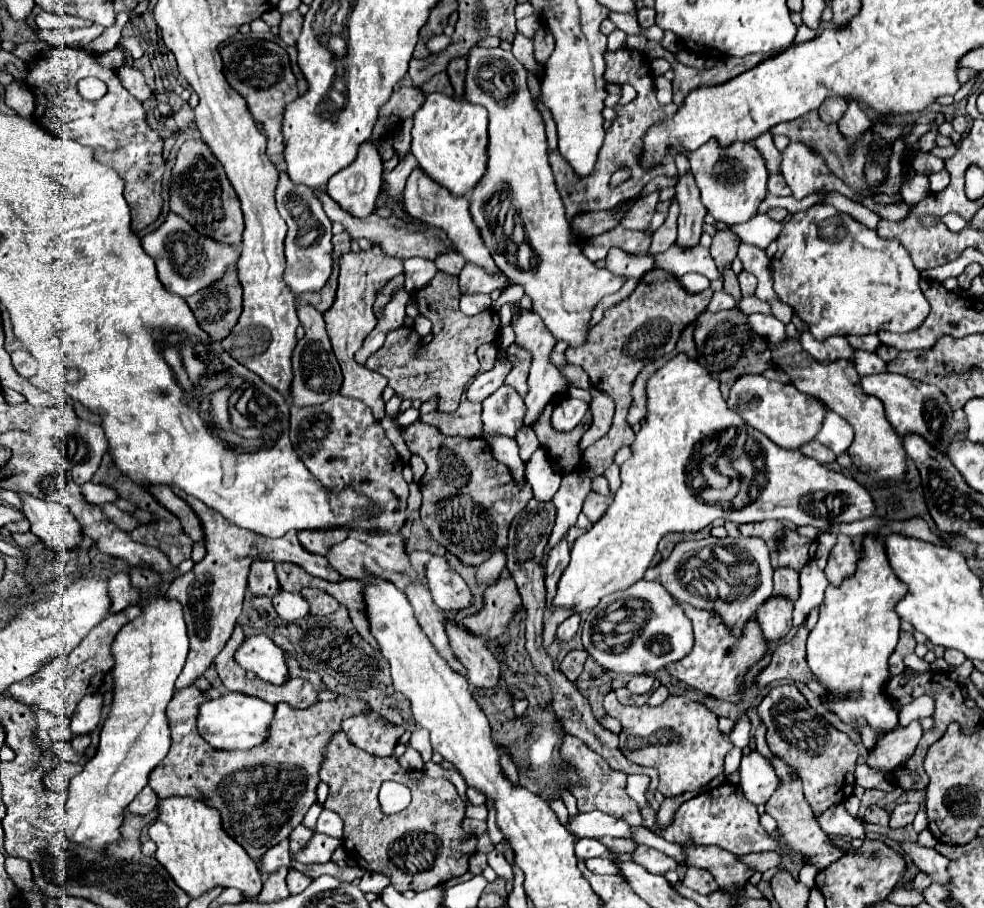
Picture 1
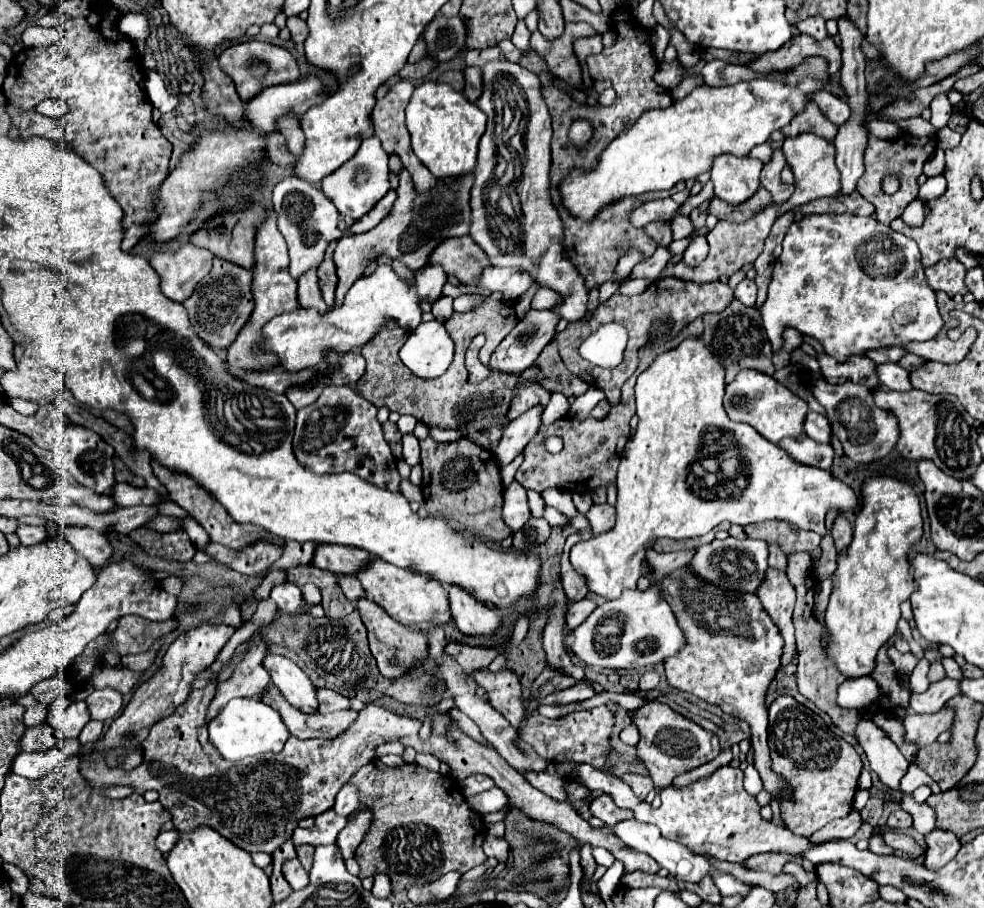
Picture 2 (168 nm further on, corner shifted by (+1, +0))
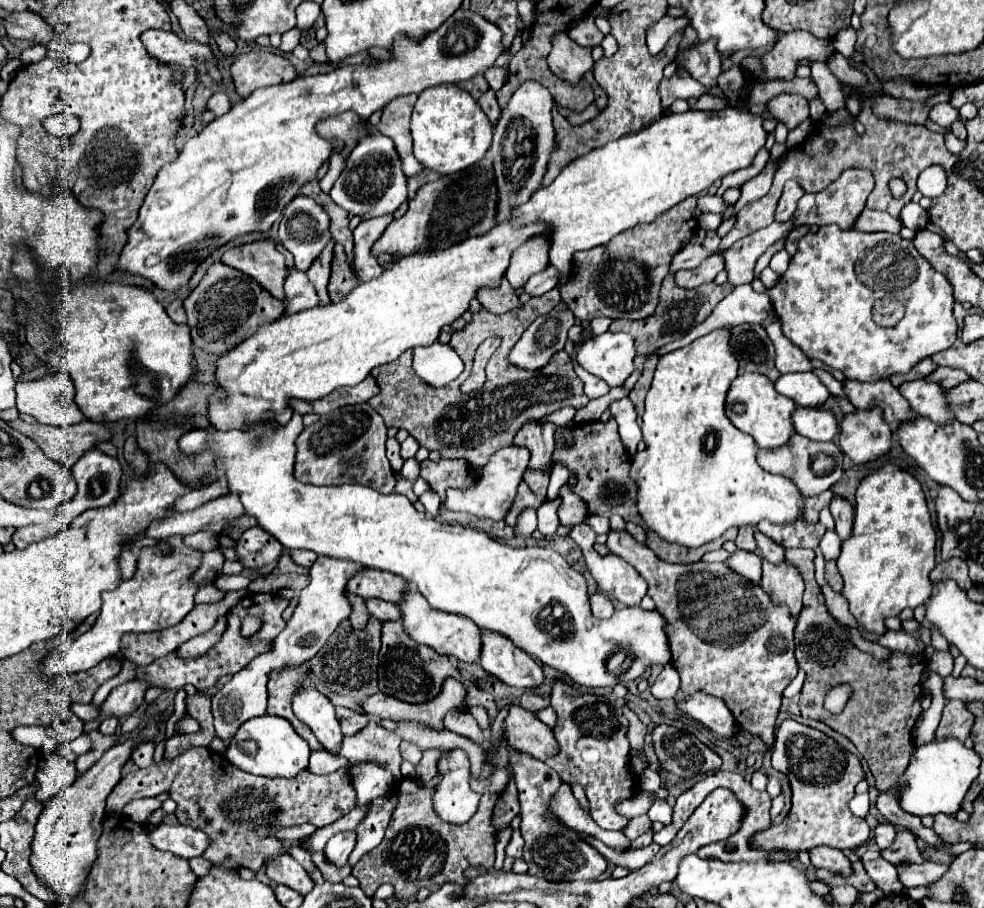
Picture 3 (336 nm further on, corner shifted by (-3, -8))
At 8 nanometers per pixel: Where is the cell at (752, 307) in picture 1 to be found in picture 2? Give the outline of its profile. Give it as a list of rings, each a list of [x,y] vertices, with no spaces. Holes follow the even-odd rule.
[[[849,213],[805,215],[789,227],[783,239],[783,251],[773,265],[767,301],[757,311],[761,313],[773,351],[783,345],[783,329],[793,327],[799,333],[815,337],[825,353],[837,361],[845,361],[851,353],[863,355],[867,349],[927,341],[943,327],[935,291],[923,273],[917,243],[881,225],[875,217]],[[881,233],[891,239],[889,243],[895,243],[905,263],[895,273],[875,269],[875,275],[871,275],[873,269],[869,267],[883,257],[881,253],[873,253],[871,239]]]

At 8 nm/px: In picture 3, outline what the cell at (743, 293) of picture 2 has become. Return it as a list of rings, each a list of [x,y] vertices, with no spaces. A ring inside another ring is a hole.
[[[749,283],[737,285],[701,325],[691,329],[685,337],[663,345],[655,353],[659,353],[659,357],[667,355],[669,351],[685,347],[697,337],[711,333],[715,329],[721,329],[721,327],[733,327],[733,325],[743,325],[743,323],[749,323],[749,325],[763,323],[769,311],[771,311],[771,299],[767,293],[757,293]]]

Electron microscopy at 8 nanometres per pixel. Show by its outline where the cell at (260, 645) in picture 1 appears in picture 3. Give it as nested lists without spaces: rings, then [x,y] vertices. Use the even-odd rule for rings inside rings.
[[[309,687],[297,691],[297,697],[293,697],[293,713],[305,725],[309,725],[325,751],[329,751],[331,755],[339,753],[343,733],[335,717],[335,707],[325,695]]]

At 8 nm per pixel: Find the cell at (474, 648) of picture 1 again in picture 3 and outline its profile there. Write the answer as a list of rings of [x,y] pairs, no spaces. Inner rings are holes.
[[[513,705],[509,717],[505,719],[505,737],[513,751],[527,753],[539,761],[559,753],[559,743],[553,729],[529,711],[523,711],[519,705]]]

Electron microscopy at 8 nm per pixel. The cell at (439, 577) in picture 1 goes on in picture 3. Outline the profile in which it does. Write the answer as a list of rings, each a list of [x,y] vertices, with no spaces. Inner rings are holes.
[[[483,631],[483,641],[481,667],[489,675],[517,689],[535,689],[545,681],[543,667],[507,637]]]

